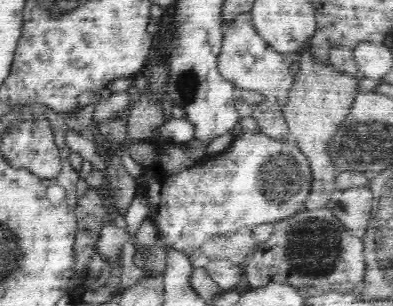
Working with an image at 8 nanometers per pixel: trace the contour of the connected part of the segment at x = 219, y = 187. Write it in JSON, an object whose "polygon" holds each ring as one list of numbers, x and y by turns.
{"polygon":[[247,132,237,136,235,141,231,143,231,147,227,147,227,151,223,151,221,155,206,154,197,160,187,155,183,144,163,143,158,139,153,140,153,142,155,143,155,161,151,163,150,167,143,168,141,180,134,180,135,187,141,187,143,196,149,203,149,214,147,215,147,218,151,219,158,229,158,235,161,239,161,244,159,244,159,246,164,247,165,250,175,249,176,251,183,251,190,257,196,256,197,253,200,252,203,243,207,243,209,239,213,239,215,236,233,235,235,231,239,231,239,228,245,226,253,230,255,226,275,221,281,222,285,218,290,218,292,215,295,215,299,210,304,208,304,203,307,201,307,195,309,195,311,189,311,183,314,180,311,175,312,171,309,167,310,163,309,160,307,160,307,156,303,154,299,149,299,146,291,140,278,140,265,134]]}

